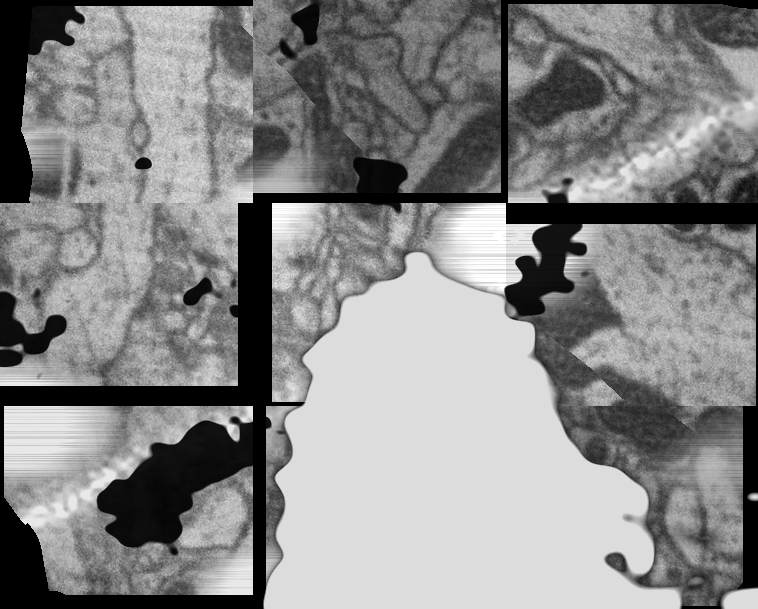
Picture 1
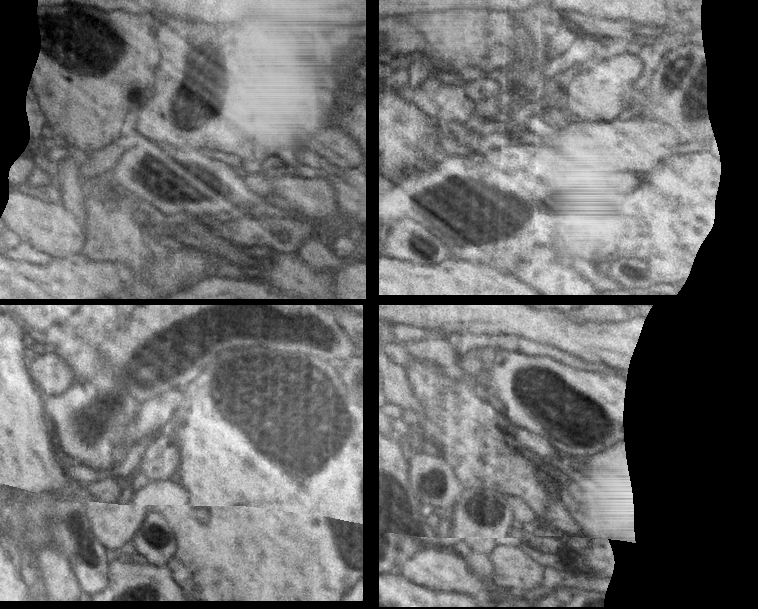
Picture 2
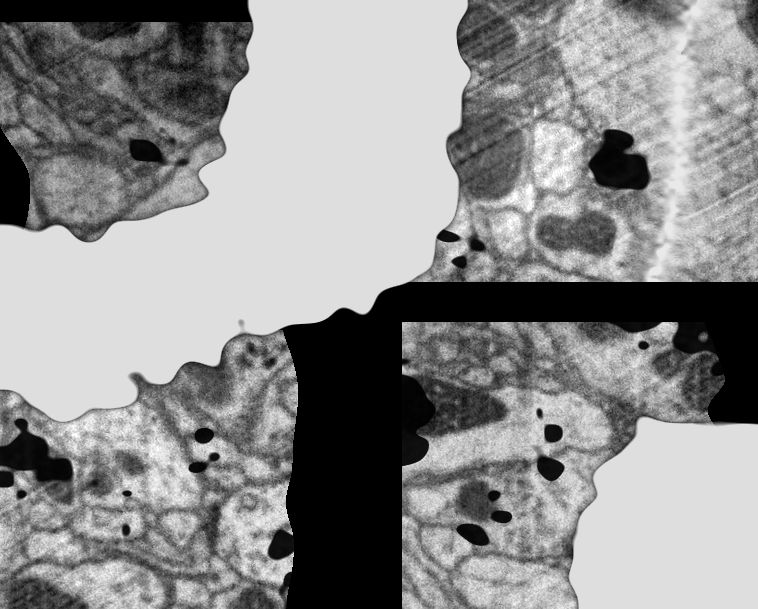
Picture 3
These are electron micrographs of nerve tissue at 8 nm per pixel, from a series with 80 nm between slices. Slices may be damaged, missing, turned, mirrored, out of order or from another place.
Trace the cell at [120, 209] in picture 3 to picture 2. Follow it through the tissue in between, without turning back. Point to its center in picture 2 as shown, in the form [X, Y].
[51, 228]

